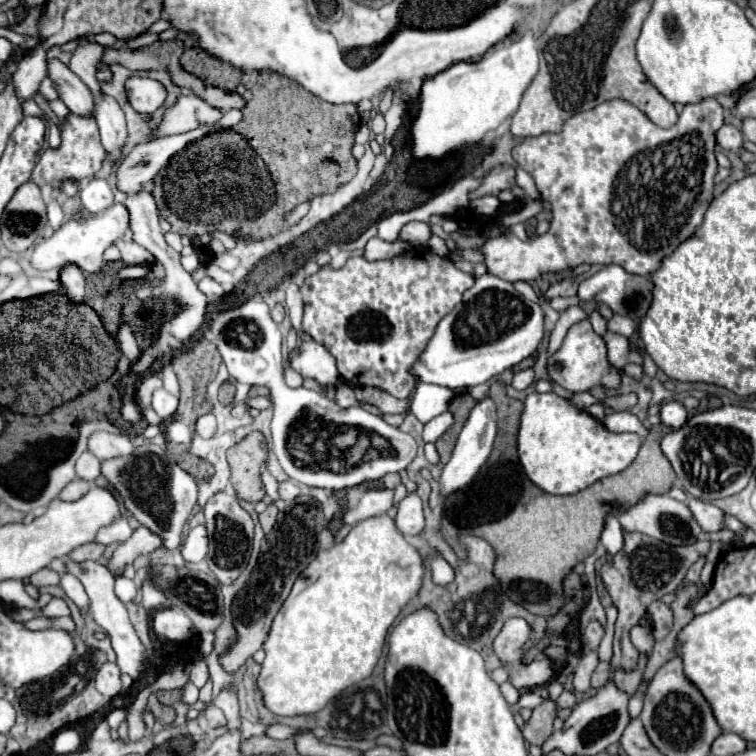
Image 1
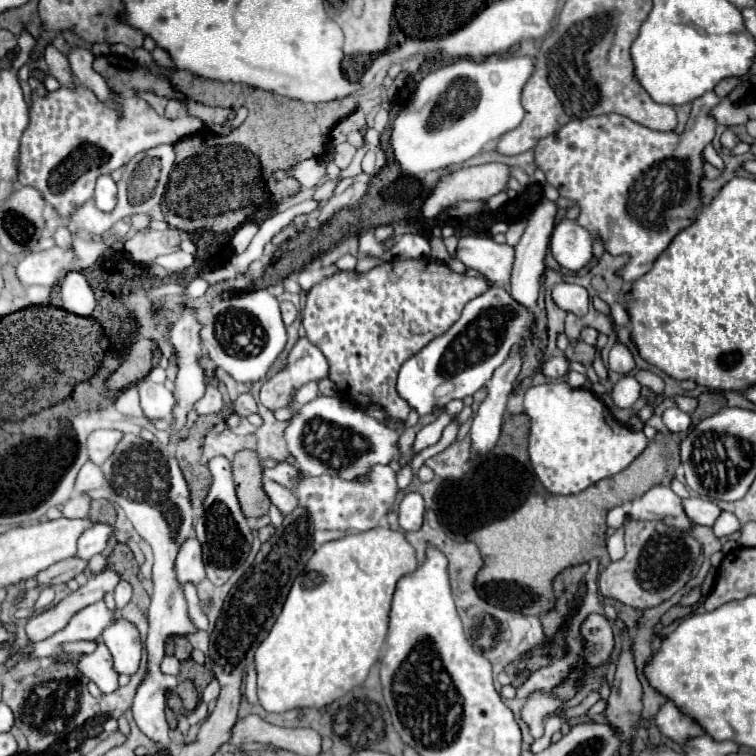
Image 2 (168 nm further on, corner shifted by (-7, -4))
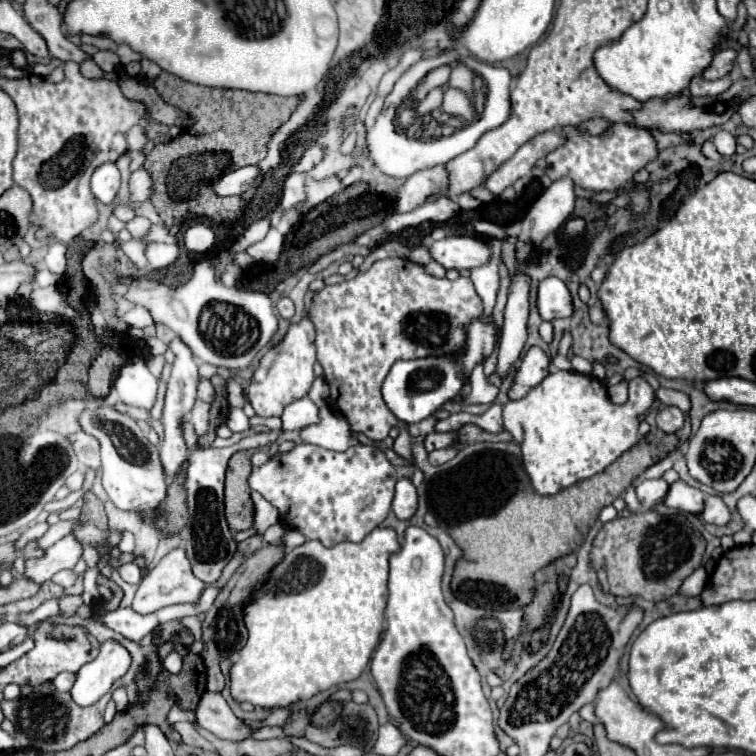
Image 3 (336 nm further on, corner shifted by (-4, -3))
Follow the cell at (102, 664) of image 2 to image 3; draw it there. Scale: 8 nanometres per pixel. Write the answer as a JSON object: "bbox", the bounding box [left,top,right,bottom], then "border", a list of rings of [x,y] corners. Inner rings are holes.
{"bbox":[27,622,99,682],"border":[[[41,622],[37,626],[37,630],[31,634],[35,646],[31,652],[27,652],[27,656],[39,682],[49,682],[59,672],[77,672],[85,662],[91,662],[99,654],[99,642],[85,630],[87,628],[83,626],[67,626],[55,622]]]}

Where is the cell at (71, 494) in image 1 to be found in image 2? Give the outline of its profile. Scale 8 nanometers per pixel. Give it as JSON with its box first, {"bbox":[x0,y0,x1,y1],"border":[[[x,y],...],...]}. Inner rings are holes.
{"bbox":[62,495,92,517],"border":[[[74,495],[64,503],[62,515],[64,517],[84,517],[90,513],[90,503],[92,499],[88,495]]]}

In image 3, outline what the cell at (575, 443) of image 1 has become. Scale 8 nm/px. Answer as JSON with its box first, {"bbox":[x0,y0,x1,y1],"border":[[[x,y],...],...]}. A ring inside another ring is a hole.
{"bbox":[503,370,655,494],"border":[[[553,370],[545,376],[545,380],[535,386],[525,398],[507,402],[503,406],[503,424],[505,430],[525,430],[525,438],[521,444],[523,466],[531,478],[531,484],[537,494],[557,494],[563,488],[573,486],[579,480],[591,478],[593,474],[605,470],[611,462],[615,462],[623,452],[633,448],[639,440],[639,414],[645,414],[655,400],[655,390],[641,378],[633,378],[629,384],[629,400],[621,406],[613,404],[607,396],[605,382],[599,382],[595,376],[579,374],[575,370]]]}

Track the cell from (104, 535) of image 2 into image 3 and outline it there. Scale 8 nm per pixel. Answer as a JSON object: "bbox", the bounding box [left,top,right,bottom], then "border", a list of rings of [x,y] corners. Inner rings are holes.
{"bbox":[21,534,83,584],"border":[[[69,534],[63,540],[59,540],[57,544],[53,544],[51,548],[47,548],[43,556],[27,560],[25,572],[21,576],[35,584],[43,584],[43,582],[51,580],[55,572],[73,568],[77,564],[77,560],[81,558],[81,554],[83,554],[81,544]]]}

